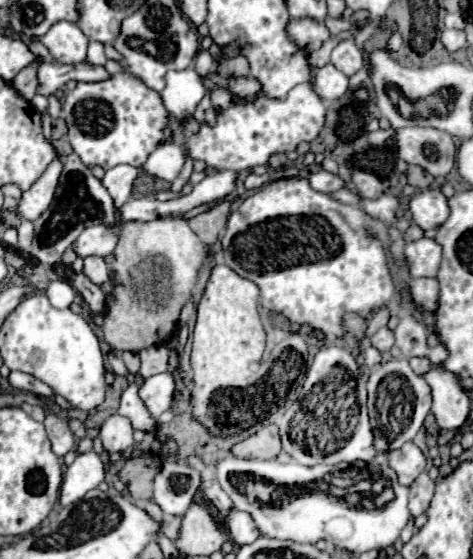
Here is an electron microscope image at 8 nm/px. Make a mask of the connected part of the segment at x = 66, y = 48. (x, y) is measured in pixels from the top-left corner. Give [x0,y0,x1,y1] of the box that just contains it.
[40,21,88,63]

